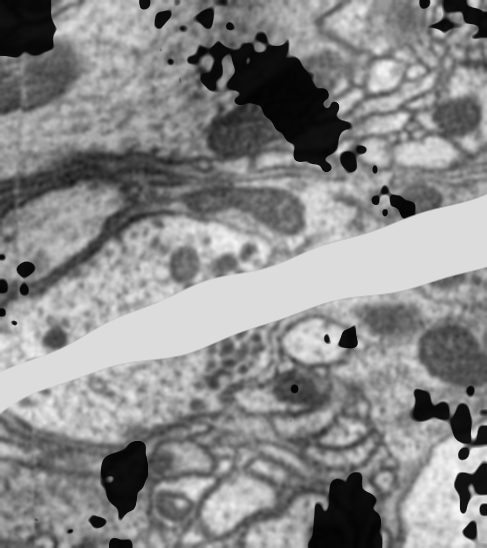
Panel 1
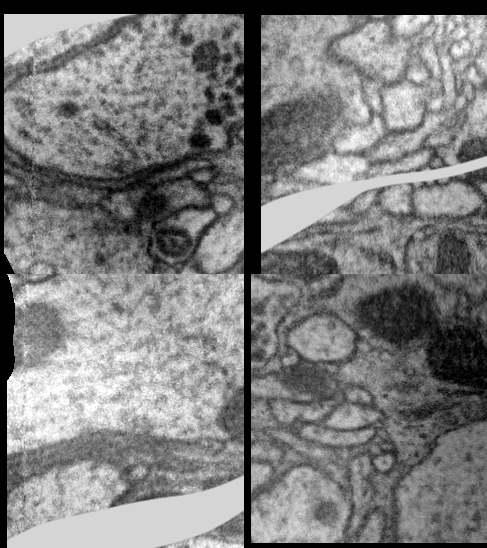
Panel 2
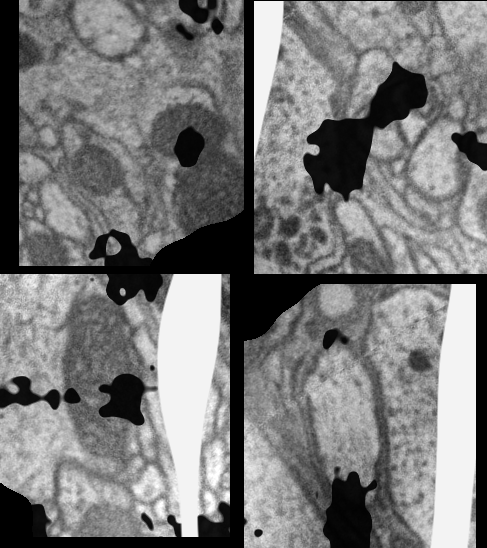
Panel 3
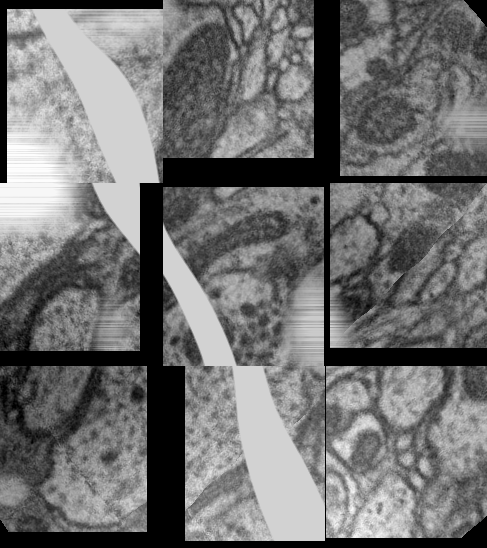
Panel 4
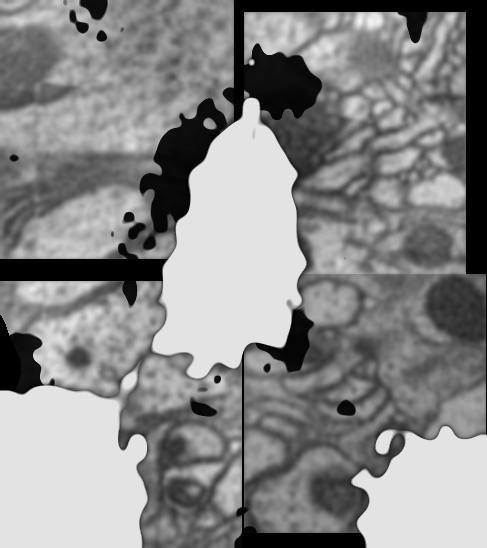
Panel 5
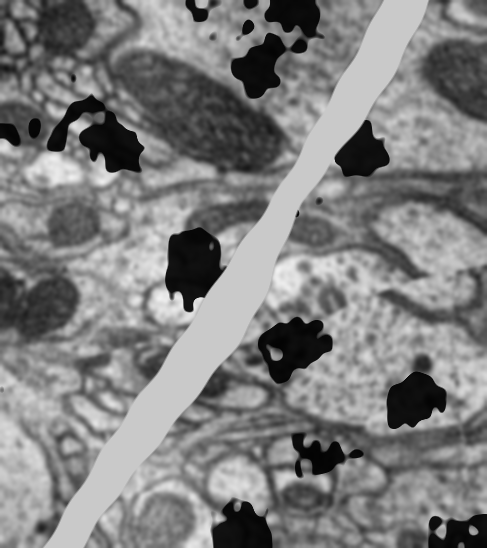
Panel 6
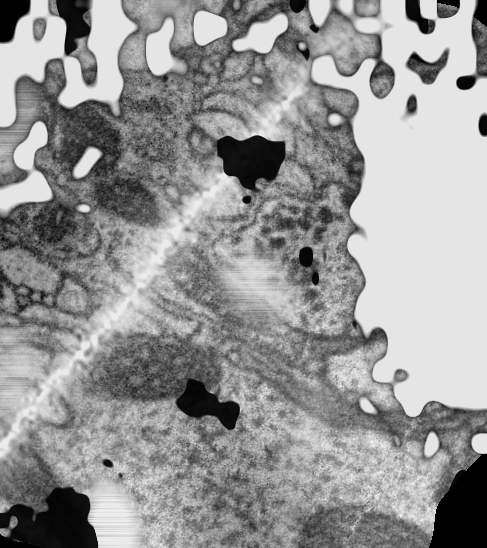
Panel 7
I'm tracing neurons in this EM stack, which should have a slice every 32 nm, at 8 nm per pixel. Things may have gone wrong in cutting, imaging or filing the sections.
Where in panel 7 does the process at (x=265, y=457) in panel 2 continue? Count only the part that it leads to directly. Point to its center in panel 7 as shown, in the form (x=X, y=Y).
(x=316, y=110)

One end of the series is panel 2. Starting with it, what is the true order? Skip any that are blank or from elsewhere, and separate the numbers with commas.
2, 7, 1, 5, 3, 6, 4

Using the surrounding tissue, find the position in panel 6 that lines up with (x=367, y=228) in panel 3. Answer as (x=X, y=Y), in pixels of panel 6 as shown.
(x=227, y=401)

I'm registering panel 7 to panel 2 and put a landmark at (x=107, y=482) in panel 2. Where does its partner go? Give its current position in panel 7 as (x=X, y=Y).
(x=347, y=371)

